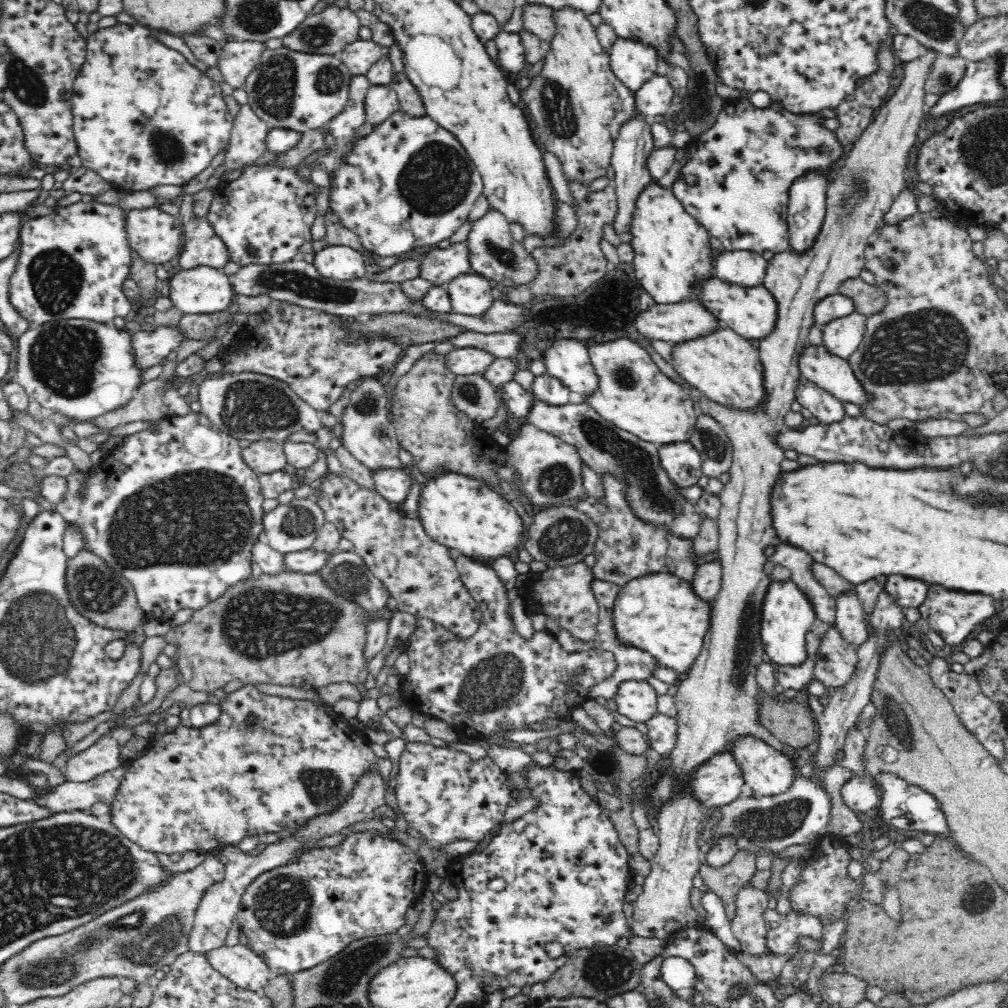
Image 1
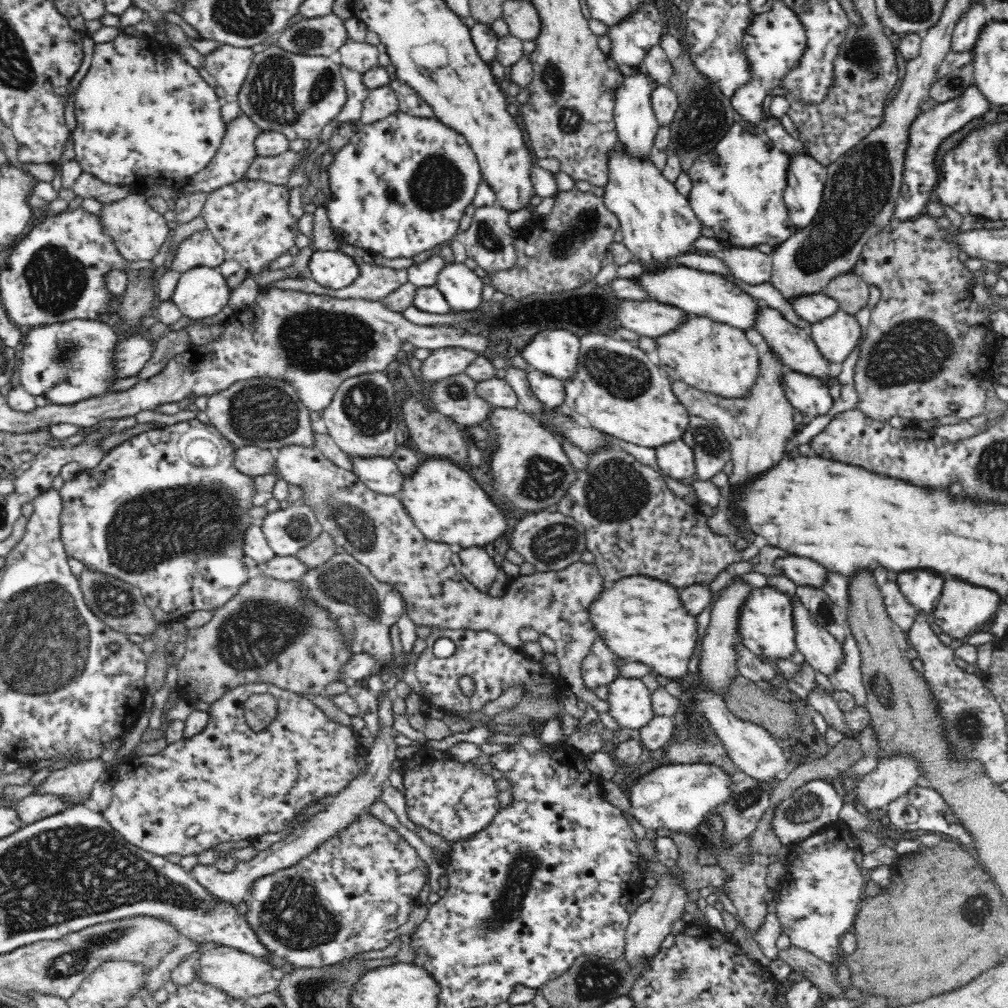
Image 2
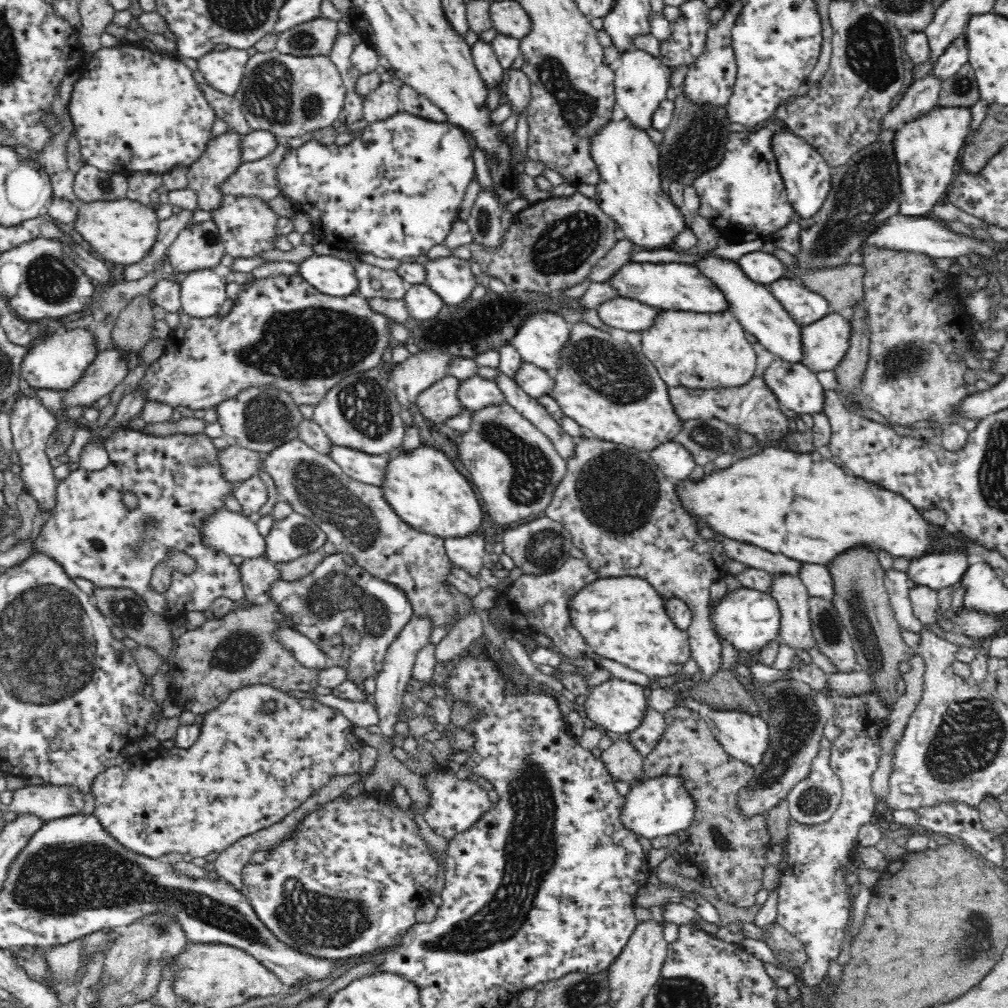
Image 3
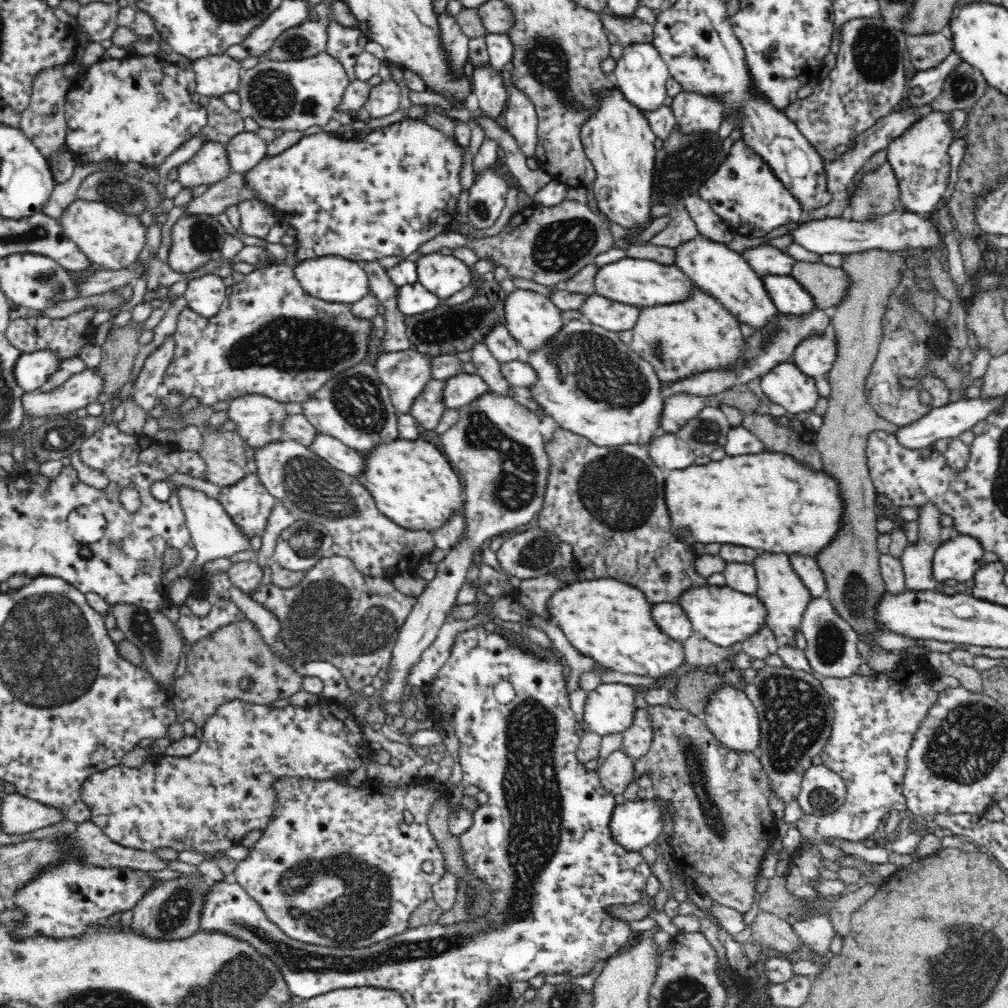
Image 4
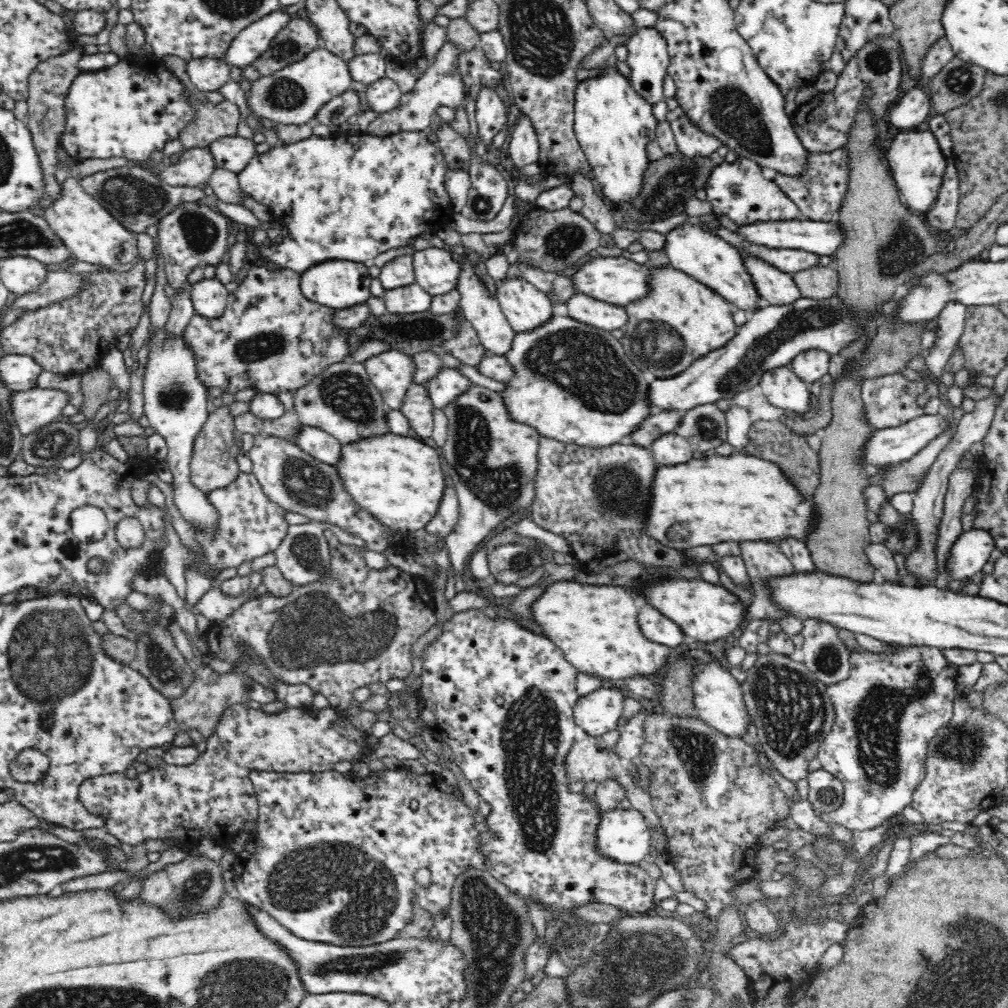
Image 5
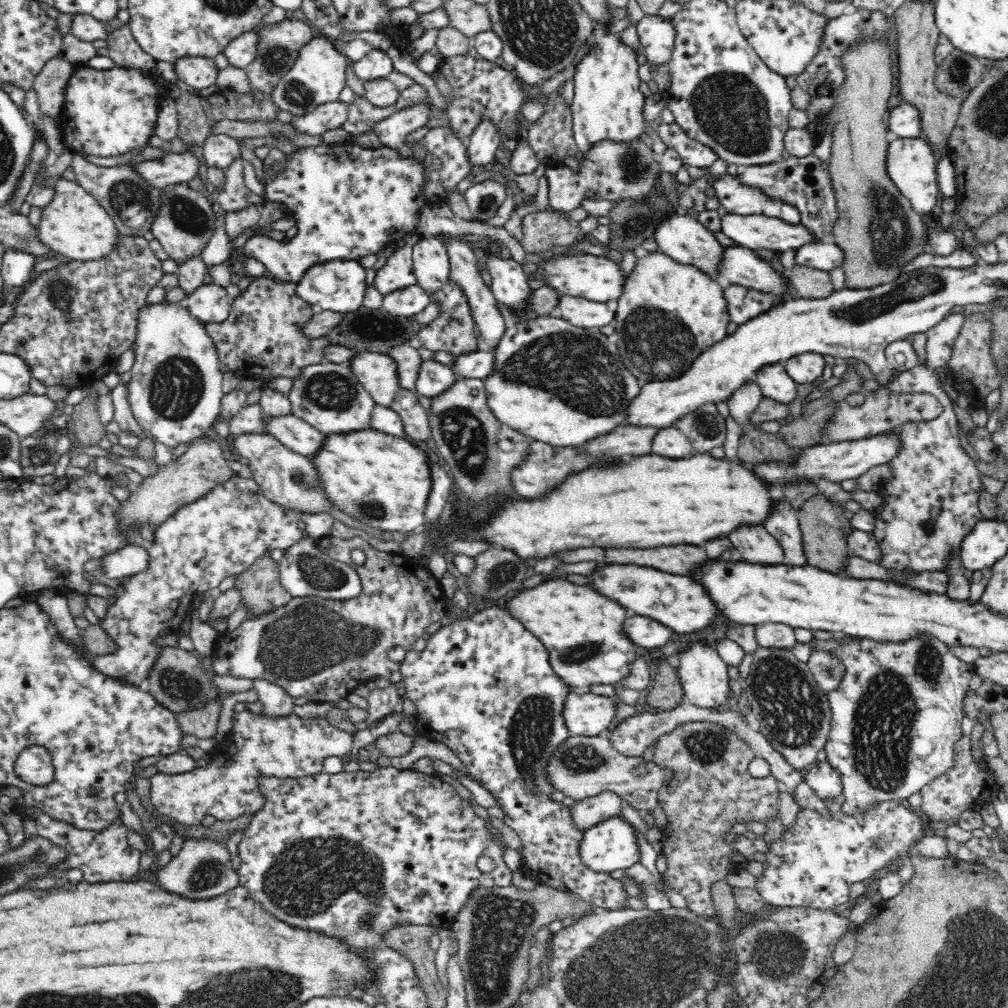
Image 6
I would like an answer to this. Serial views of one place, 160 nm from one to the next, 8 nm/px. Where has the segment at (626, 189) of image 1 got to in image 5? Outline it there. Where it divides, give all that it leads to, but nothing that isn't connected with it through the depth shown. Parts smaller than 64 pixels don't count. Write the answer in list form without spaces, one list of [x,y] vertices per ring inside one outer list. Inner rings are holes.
[[[652,27],[640,28],[625,45],[628,48],[626,64],[630,68],[627,81],[634,92],[646,102],[654,105],[660,102],[664,78],[666,78],[670,57],[666,41]]]

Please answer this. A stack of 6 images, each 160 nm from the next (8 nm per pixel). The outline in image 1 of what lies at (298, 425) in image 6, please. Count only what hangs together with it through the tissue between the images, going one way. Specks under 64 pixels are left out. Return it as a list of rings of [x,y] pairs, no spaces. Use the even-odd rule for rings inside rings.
[[[404,468],[378,470],[377,473],[372,472],[372,475],[374,475],[377,492],[390,503],[402,504],[408,498],[412,486],[414,486],[410,472],[406,472]]]

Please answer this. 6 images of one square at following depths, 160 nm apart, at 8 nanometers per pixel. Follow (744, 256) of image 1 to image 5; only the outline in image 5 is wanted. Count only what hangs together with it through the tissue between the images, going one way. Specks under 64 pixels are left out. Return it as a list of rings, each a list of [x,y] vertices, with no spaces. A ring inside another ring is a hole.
[[[722,226],[714,234],[726,240],[732,246],[744,250],[749,258],[757,258],[785,273],[792,274],[820,264],[820,257],[816,254],[810,254],[804,250],[766,247],[762,244],[745,240],[737,232],[732,232]]]

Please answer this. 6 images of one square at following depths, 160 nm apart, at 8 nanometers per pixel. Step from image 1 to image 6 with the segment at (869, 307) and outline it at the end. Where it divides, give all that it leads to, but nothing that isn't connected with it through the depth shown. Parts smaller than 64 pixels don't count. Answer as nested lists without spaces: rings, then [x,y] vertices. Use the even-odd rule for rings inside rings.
[[[794,265],[788,271],[788,279],[796,298],[827,298],[833,294],[834,284],[825,270]]]

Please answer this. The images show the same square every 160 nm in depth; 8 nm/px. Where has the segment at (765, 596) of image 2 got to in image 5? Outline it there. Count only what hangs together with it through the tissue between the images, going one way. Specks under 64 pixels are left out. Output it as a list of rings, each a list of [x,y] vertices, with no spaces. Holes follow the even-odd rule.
[[[674,578],[670,581],[659,582],[660,584],[654,584],[648,590],[652,604],[660,612],[664,612],[666,617],[676,622],[692,643],[702,644],[729,639],[733,632],[746,622],[748,608],[742,604],[742,600],[734,592],[729,592],[722,587],[722,584],[715,585],[701,578]]]

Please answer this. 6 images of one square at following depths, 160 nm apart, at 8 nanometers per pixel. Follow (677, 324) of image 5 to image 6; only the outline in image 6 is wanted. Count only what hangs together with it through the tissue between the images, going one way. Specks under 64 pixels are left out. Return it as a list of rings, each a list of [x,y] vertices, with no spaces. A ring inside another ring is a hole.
[[[658,250],[639,252],[626,287],[625,294],[618,300],[614,330],[618,336],[617,346],[622,361],[641,378],[642,383],[677,379],[690,368],[697,356],[728,336],[728,323],[731,320],[725,298],[725,284],[700,272],[695,266],[679,265]]]

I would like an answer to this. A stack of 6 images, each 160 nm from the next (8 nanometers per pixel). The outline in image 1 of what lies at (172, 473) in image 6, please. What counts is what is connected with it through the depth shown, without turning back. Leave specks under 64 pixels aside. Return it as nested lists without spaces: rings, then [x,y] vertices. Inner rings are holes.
[[[260,440],[251,443],[248,448],[241,450],[245,462],[254,469],[256,474],[266,474],[280,470],[287,463],[281,442]]]

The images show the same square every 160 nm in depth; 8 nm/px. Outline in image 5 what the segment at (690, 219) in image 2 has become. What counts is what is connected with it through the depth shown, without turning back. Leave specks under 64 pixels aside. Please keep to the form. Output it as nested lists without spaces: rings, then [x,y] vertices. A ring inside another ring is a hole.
[[[607,63],[602,77],[583,80],[574,96],[574,130],[589,164],[594,169],[593,178],[596,179],[595,183],[600,185],[602,197],[610,200],[612,204],[633,206],[643,192],[647,169],[651,164],[648,158],[648,142],[654,140],[657,125],[652,114],[653,105],[640,98],[629,85],[627,78],[622,76],[615,66],[609,66]]]

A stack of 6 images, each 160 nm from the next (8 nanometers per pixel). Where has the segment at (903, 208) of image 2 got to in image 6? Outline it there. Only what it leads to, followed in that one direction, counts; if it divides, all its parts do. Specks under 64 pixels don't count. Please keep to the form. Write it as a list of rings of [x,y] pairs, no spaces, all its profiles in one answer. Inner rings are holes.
[[[891,137],[887,153],[888,175],[919,213],[932,210],[938,201],[937,162],[938,156],[926,138]]]

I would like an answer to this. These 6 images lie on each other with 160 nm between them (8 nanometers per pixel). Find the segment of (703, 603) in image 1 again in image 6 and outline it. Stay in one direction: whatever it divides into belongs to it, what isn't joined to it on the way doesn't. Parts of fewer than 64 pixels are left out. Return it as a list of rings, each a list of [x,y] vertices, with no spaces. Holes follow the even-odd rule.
[[[550,580],[546,584],[540,584],[532,590],[526,590],[518,596],[514,596],[509,602],[501,603],[506,609],[522,621],[526,629],[530,630],[549,651],[550,663],[556,675],[568,683],[572,689],[585,691],[591,684],[618,685],[631,672],[632,664],[645,658],[650,661],[650,650],[637,646],[630,640],[625,631],[625,620],[628,610],[618,604],[616,600],[592,590],[590,586],[578,586],[568,580]]]

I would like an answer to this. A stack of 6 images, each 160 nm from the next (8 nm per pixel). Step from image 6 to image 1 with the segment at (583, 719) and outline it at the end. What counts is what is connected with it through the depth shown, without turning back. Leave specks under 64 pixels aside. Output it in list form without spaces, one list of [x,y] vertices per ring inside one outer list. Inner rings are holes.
[[[628,680],[620,684],[614,700],[618,712],[636,723],[646,723],[657,716],[659,694],[644,680]]]

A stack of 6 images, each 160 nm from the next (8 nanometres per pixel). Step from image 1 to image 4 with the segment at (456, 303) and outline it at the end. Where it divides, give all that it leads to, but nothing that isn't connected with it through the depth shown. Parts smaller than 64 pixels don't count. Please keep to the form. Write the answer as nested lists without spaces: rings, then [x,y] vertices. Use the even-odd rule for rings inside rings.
[[[444,251],[415,257],[418,280],[426,290],[446,300],[470,286],[470,268],[453,254]]]

